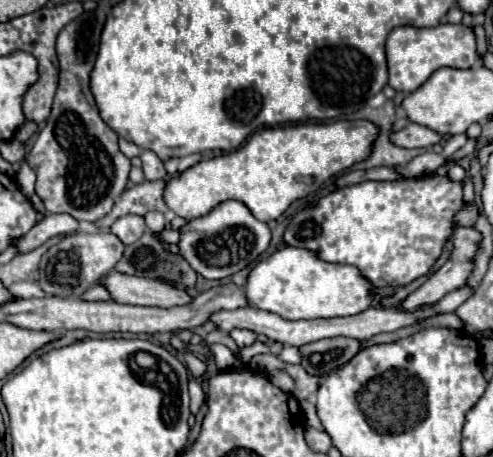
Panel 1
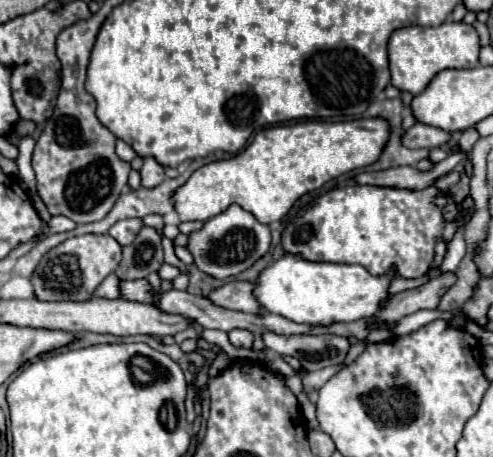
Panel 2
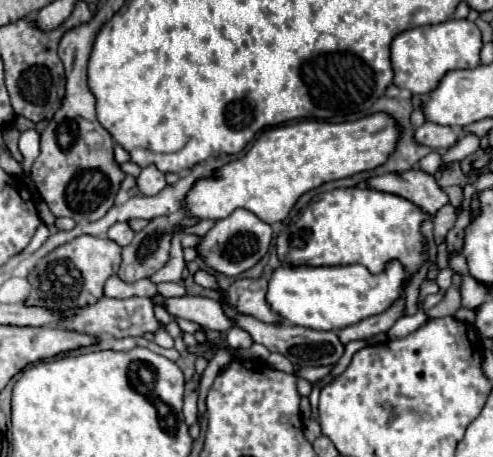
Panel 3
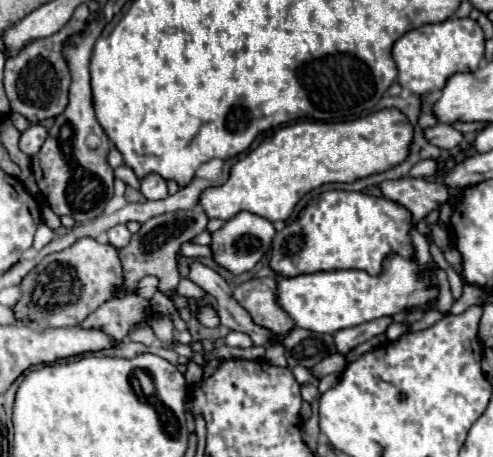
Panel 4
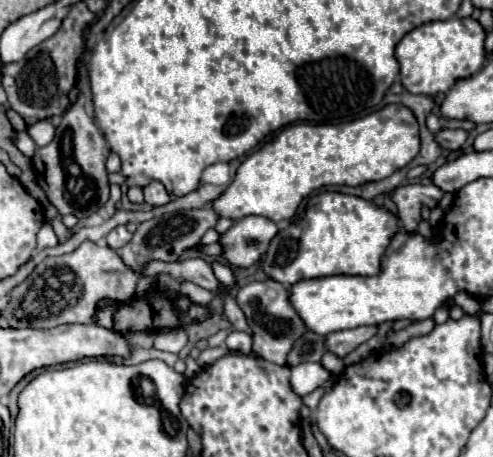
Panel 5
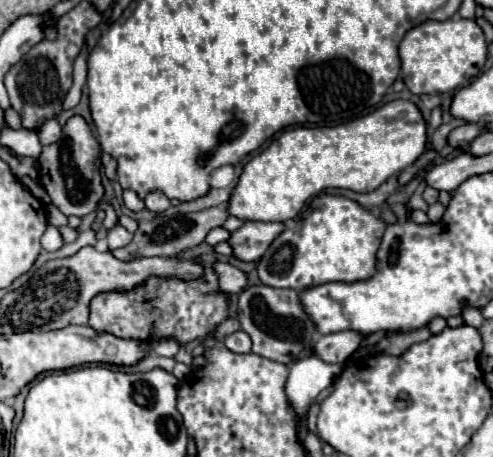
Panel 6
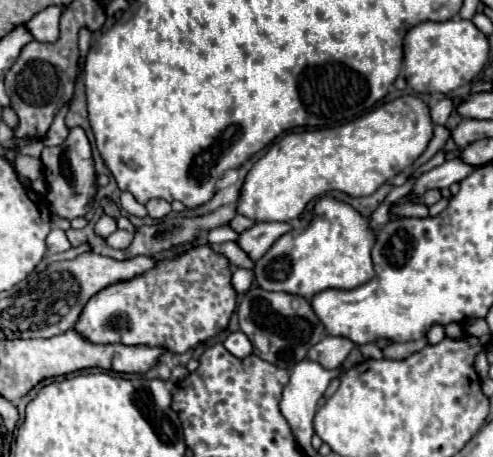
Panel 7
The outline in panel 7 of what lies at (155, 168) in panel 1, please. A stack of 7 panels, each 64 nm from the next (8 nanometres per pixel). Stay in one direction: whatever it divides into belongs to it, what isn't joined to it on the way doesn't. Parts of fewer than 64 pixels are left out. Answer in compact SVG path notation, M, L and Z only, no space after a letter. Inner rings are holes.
M148 200L146 210L152 218L164 218L172 208L170 208L170 202L166 200Z

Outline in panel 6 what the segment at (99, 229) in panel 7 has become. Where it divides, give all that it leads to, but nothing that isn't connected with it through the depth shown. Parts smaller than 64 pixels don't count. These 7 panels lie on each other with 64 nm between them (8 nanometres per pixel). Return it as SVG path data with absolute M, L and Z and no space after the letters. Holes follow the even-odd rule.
M104 200L104 202L100 204L100 208L102 208L102 210L104 210L104 214L106 214L106 218L104 218L104 228L106 228L106 230L114 228L114 226L116 226L116 220L118 220L118 216L116 216L116 212L114 212L112 204L110 204L108 200Z

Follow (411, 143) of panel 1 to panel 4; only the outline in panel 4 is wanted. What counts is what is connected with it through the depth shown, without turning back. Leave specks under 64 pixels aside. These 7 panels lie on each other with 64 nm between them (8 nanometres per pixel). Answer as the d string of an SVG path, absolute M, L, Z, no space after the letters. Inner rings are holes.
M436 124L432 128L426 128L424 138L430 144L438 146L440 150L450 150L462 142L462 134L458 130L454 130L450 124Z

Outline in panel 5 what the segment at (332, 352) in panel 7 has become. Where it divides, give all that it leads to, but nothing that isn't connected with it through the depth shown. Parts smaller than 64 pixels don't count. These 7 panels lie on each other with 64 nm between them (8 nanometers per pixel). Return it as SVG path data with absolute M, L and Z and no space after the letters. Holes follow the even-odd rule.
M372 326L372 328L352 328L352 330L344 330L344 332L332 332L332 334L326 336L328 350L338 354L340 358L344 358L348 352L358 348L362 342L370 340L376 332L378 332L378 326Z

